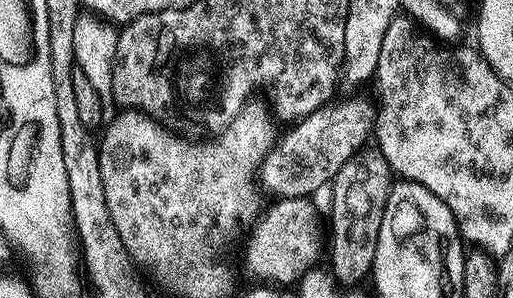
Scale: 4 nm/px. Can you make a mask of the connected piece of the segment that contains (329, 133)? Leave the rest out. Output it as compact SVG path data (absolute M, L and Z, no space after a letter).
M342 100L337 103L331 102L324 108L317 108L312 114L302 117L293 126L287 130L286 134L275 143L274 149L267 154L262 164L260 173L260 184L263 189L274 193L272 195L291 200L297 196L307 198L313 197L313 192L318 192L322 187L324 189L334 181L336 174L340 173L340 168L344 166L349 159L361 152L364 145L371 139L374 131L375 109L366 100Z

